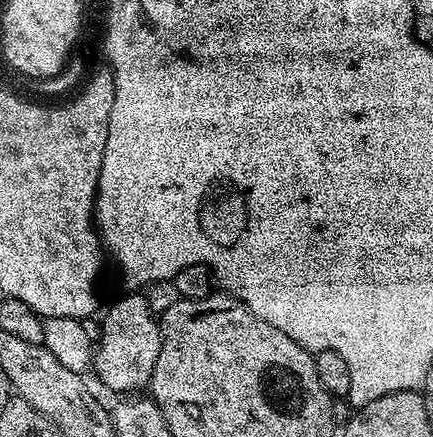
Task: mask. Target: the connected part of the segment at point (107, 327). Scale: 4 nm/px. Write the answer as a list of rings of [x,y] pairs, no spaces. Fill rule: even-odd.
[[[127,293],[124,299],[119,299],[107,311],[107,316],[102,316],[103,328],[97,340],[97,346],[93,351],[93,372],[111,391],[123,391],[119,393],[135,393],[146,388],[151,382],[151,374],[157,365],[157,353],[161,353],[161,341],[159,336],[159,324],[156,316],[151,314],[146,298],[139,293]]]

